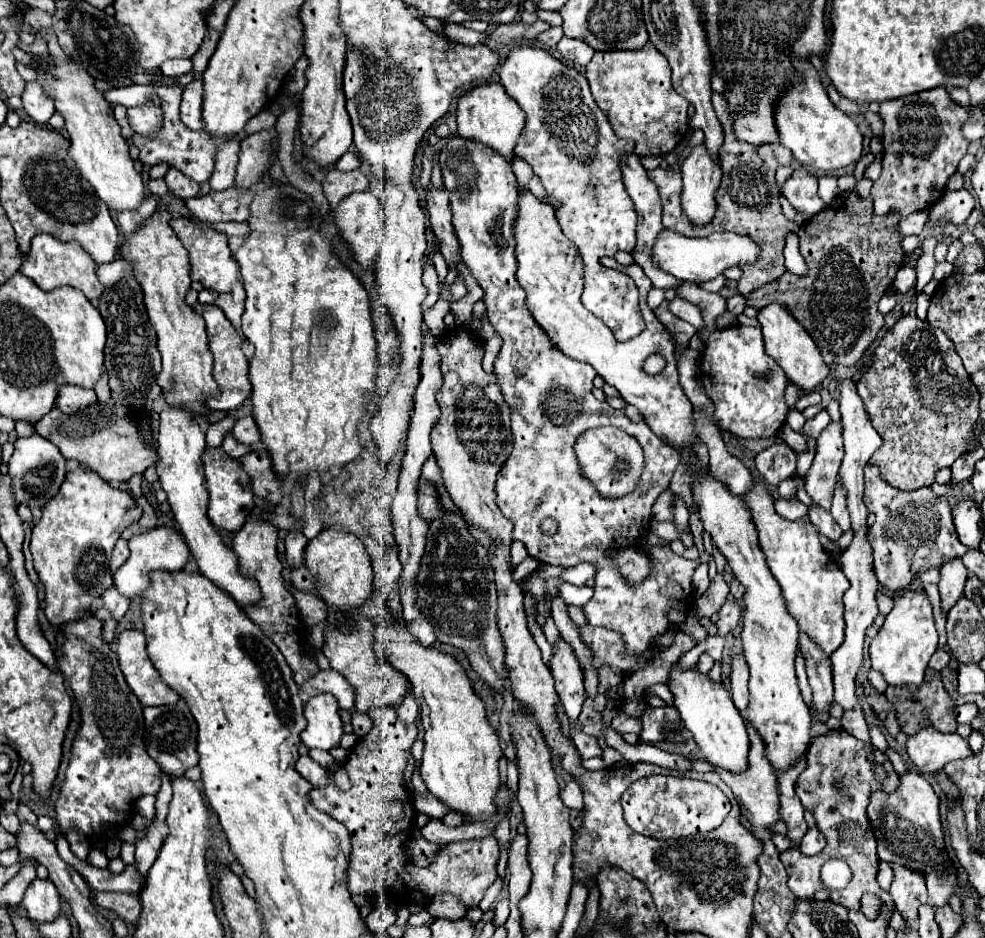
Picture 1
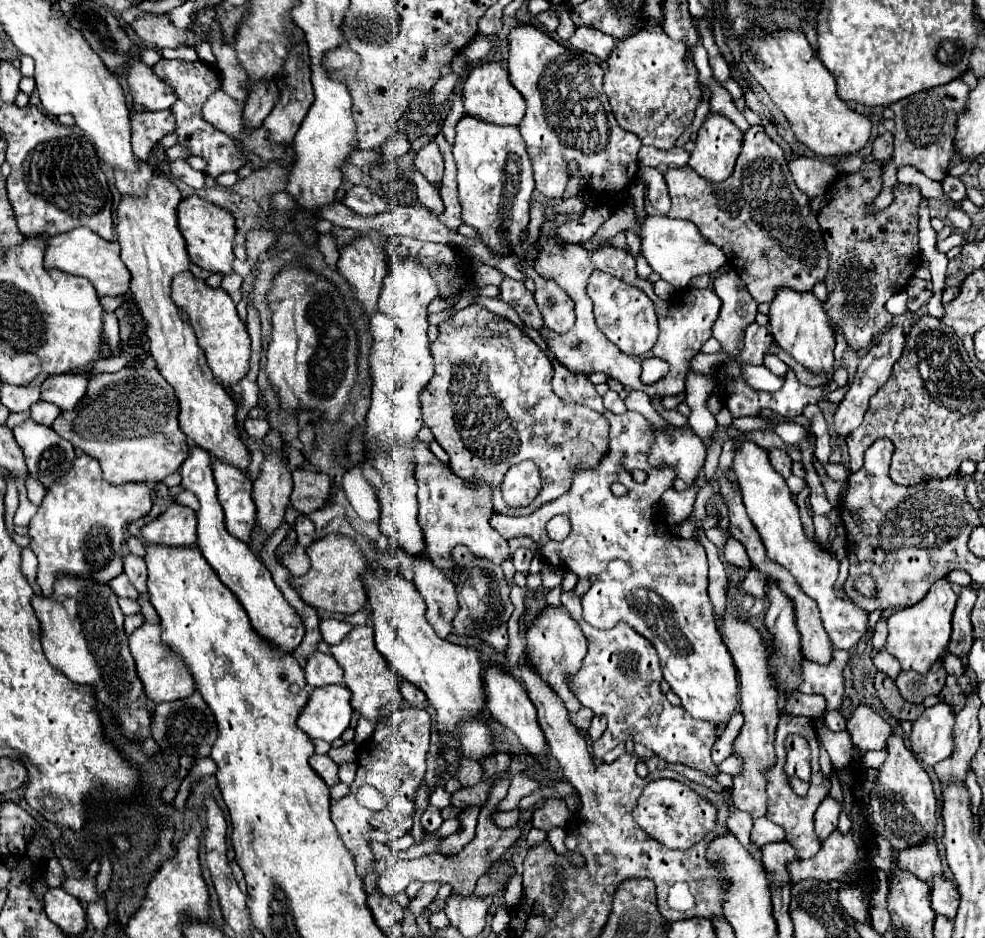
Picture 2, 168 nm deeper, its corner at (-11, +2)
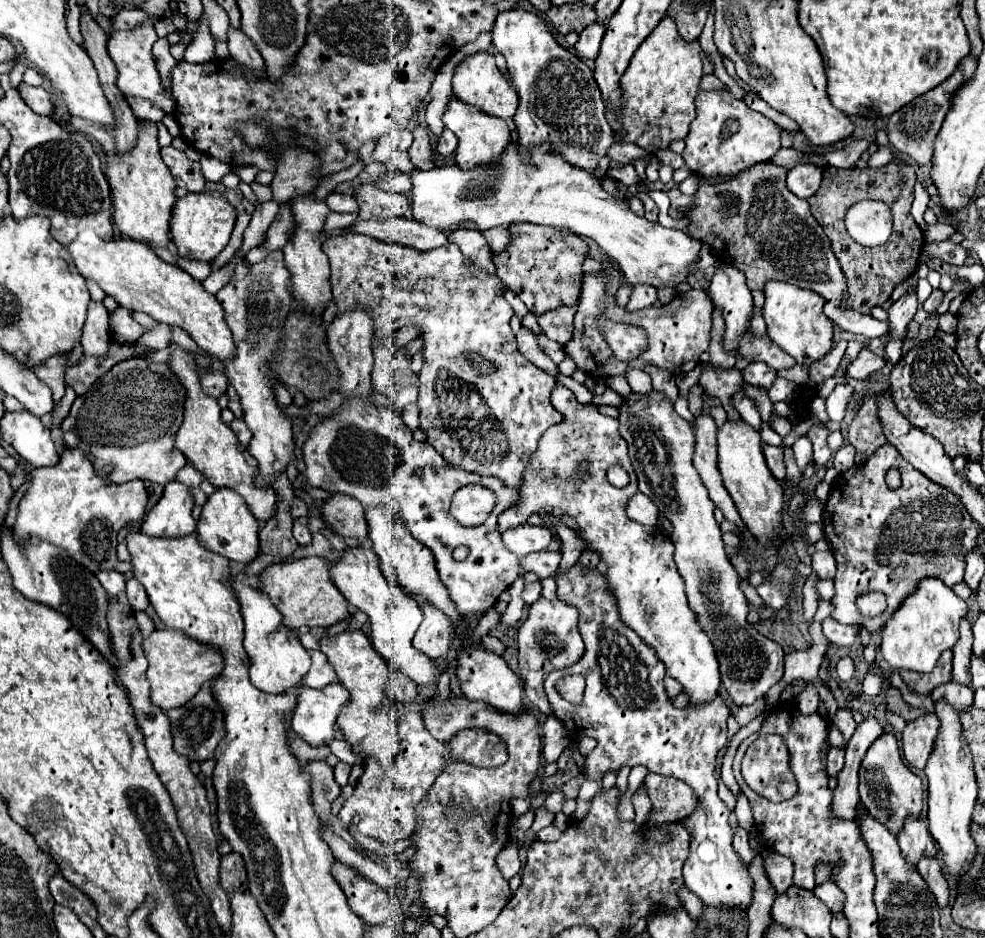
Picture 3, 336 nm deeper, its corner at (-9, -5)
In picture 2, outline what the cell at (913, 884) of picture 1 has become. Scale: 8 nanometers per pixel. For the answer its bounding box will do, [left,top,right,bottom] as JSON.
[896,840,944,884]

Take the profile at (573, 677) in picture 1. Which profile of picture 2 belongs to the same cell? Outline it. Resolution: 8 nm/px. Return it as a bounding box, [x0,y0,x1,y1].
[524,606,588,712]

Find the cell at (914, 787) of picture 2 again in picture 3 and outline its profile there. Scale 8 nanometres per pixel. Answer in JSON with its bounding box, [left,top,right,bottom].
[860,731,922,835]

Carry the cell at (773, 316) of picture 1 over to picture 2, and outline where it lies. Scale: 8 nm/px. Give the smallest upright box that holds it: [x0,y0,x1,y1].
[770,288,834,374]

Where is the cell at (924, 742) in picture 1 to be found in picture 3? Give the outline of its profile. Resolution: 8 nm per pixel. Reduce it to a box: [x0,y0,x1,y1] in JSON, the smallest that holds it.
[902,713,940,769]

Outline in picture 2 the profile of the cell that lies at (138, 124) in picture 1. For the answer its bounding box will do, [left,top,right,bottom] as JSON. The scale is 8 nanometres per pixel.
[128,62,176,112]

